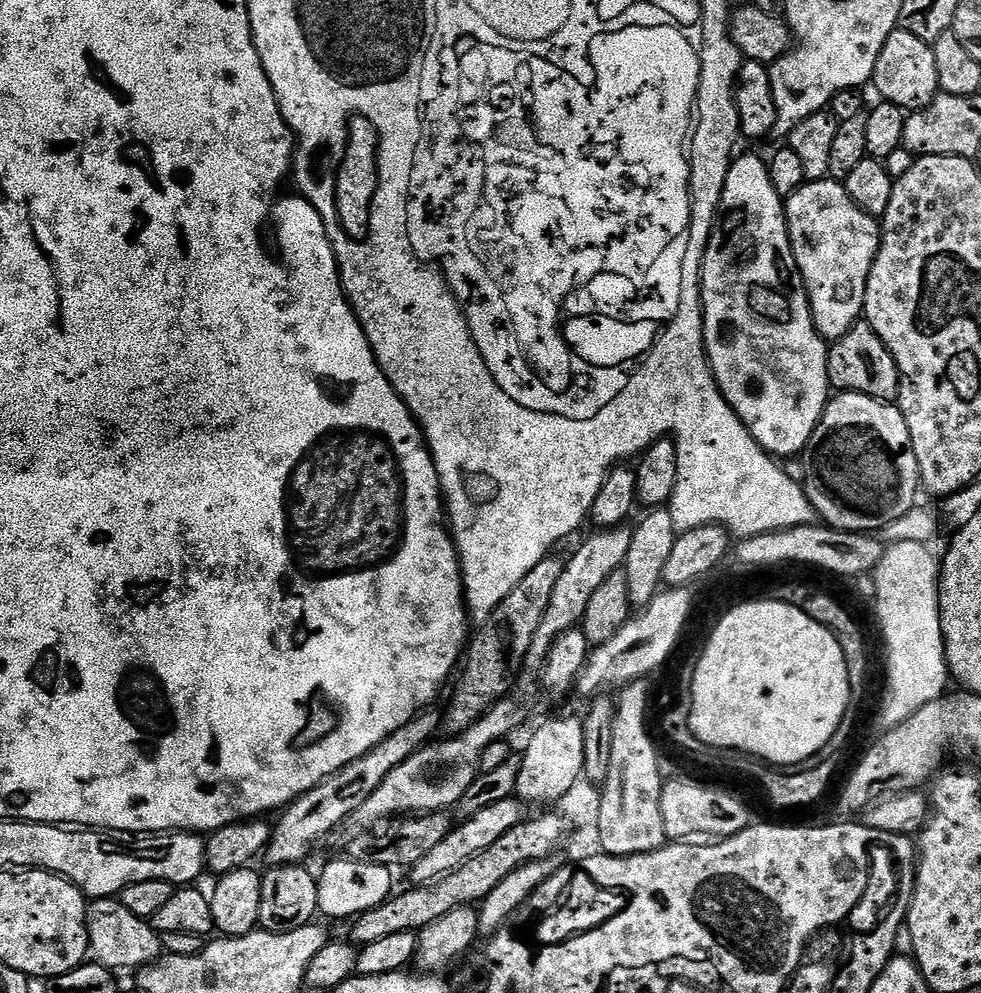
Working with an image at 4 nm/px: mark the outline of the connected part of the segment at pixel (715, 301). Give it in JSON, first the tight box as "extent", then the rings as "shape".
{"extent":[700,155,830,458],"shape":[[[737,155],[728,168],[724,189],[720,195],[720,207],[716,223],[704,251],[704,265],[700,268],[700,297],[704,307],[704,345],[708,351],[708,361],[712,367],[716,385],[720,387],[720,392],[726,398],[726,402],[736,411],[738,418],[746,426],[746,430],[750,430],[750,434],[769,456],[773,458],[781,458],[780,456],[799,457],[803,453],[804,447],[810,442],[810,434],[814,434],[814,430],[824,413],[824,407],[830,399],[830,385],[828,383],[828,349],[830,344],[814,326],[812,307],[808,301],[808,291],[804,289],[804,279],[800,277],[800,271],[792,253],[786,204],[778,194],[778,190],[774,190],[774,182],[770,182],[765,157]]]}

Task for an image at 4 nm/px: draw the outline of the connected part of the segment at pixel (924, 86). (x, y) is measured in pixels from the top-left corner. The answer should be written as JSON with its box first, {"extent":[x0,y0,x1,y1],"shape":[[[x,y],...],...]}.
{"extent":[871,27,940,110],"shape":[[[897,27],[896,31],[890,34],[890,38],[886,38],[882,54],[878,54],[871,83],[876,84],[877,90],[880,91],[881,101],[905,110],[925,108],[940,92],[938,66],[934,63],[932,44],[922,38],[914,38],[914,34]]]}

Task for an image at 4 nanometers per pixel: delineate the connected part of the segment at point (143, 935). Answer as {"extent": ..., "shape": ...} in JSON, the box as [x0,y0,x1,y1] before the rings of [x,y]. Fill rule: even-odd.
{"extent":[86,898,162,970],"shape":[[[96,898],[89,903],[86,914],[88,946],[95,963],[103,968],[132,968],[139,970],[148,964],[155,964],[162,955],[161,933],[152,929],[149,921],[138,918],[126,910],[116,898]]]}

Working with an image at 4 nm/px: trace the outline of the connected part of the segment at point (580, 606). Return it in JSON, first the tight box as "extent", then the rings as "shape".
{"extent":[527,526,632,669],"shape":[[[621,526],[593,531],[593,536],[571,557],[567,557],[562,578],[554,585],[554,594],[550,597],[550,606],[546,606],[546,614],[542,614],[542,622],[538,626],[538,634],[534,634],[534,642],[530,642],[527,667],[539,669],[548,659],[554,642],[566,630],[577,627],[586,614],[586,606],[590,602],[594,590],[610,578],[610,574],[621,571],[626,554],[630,551],[632,528]]]}

